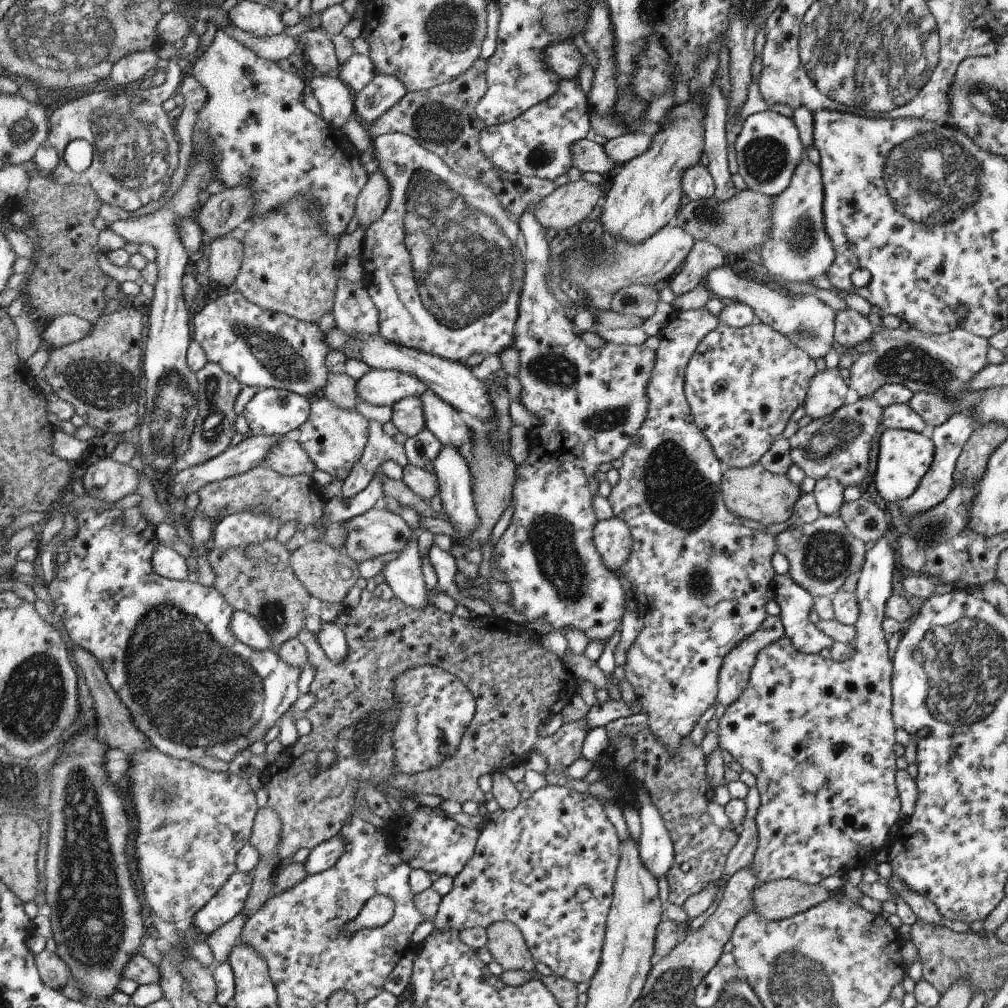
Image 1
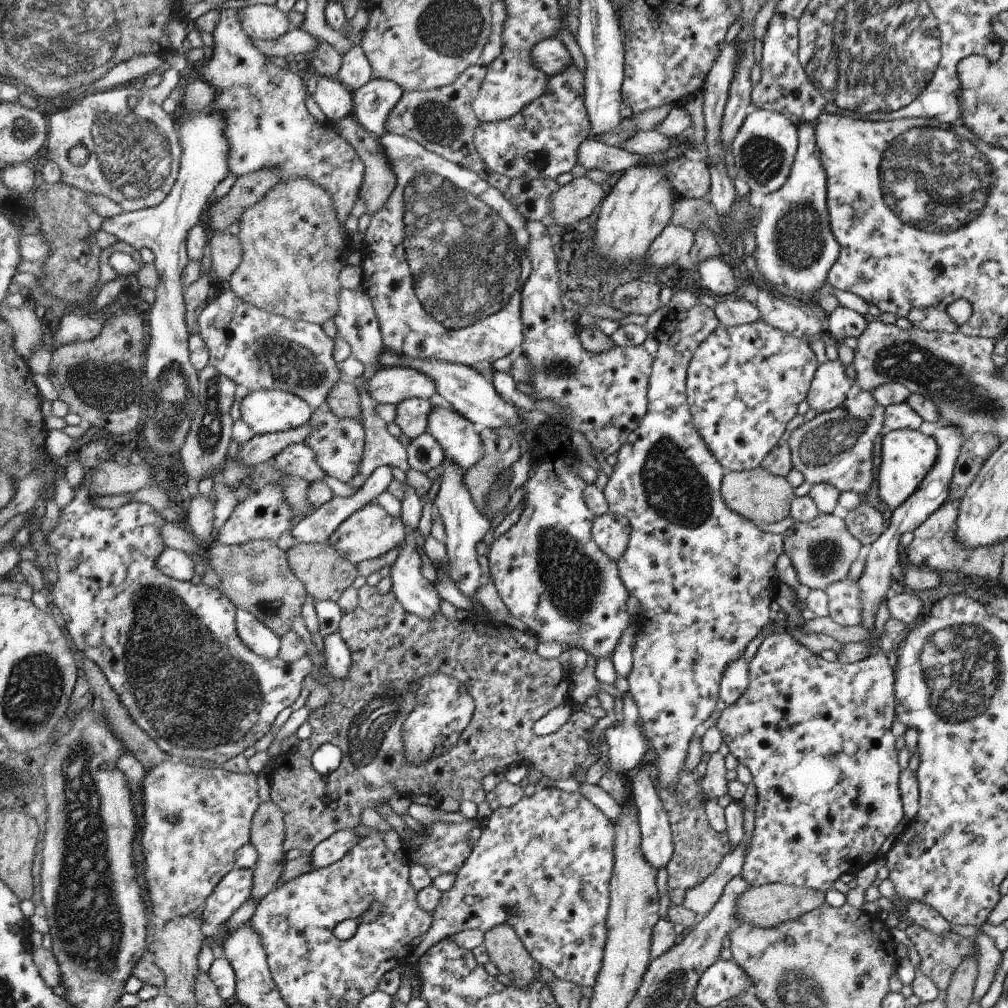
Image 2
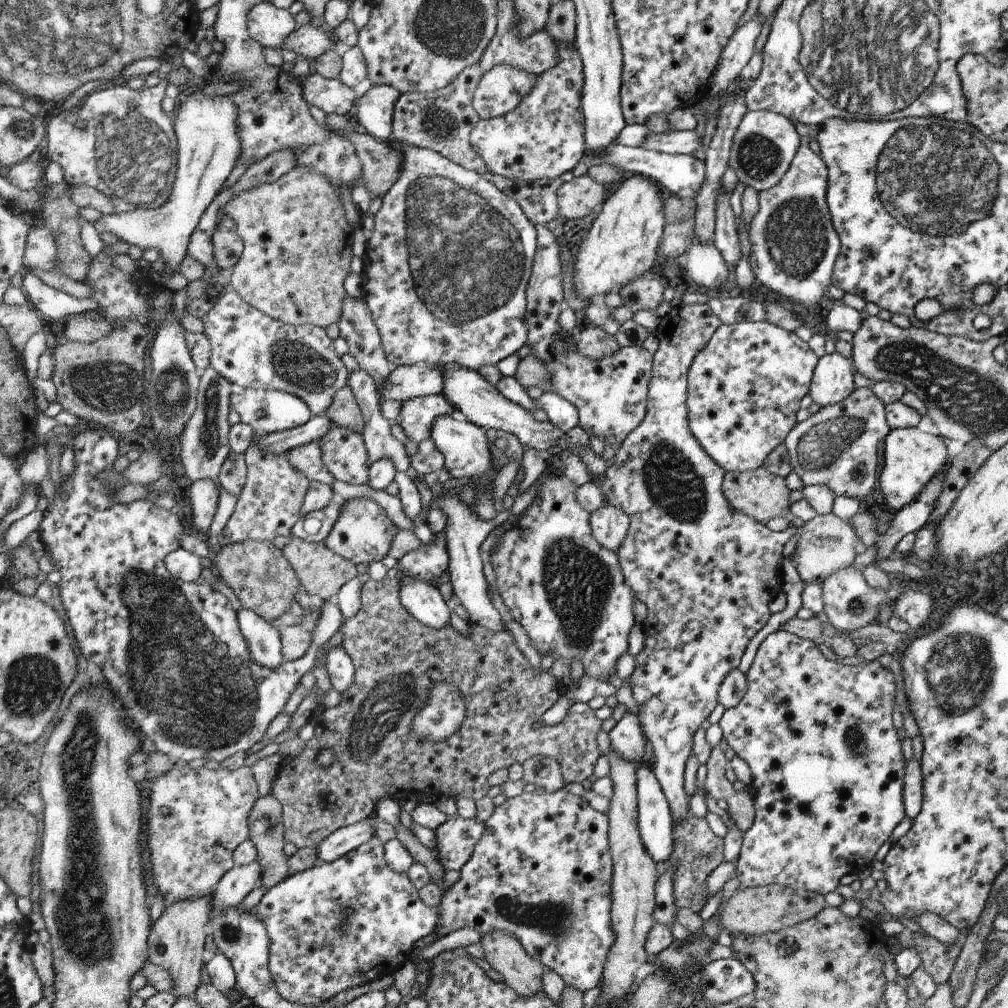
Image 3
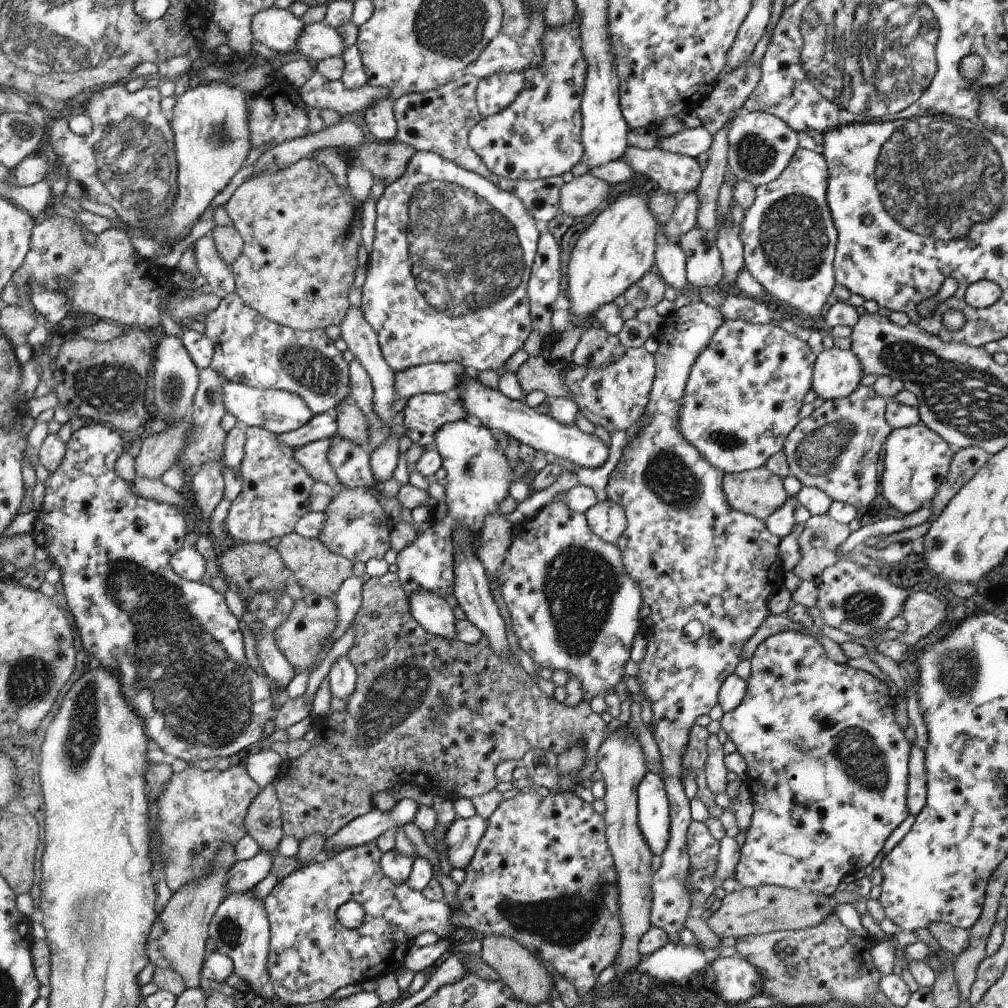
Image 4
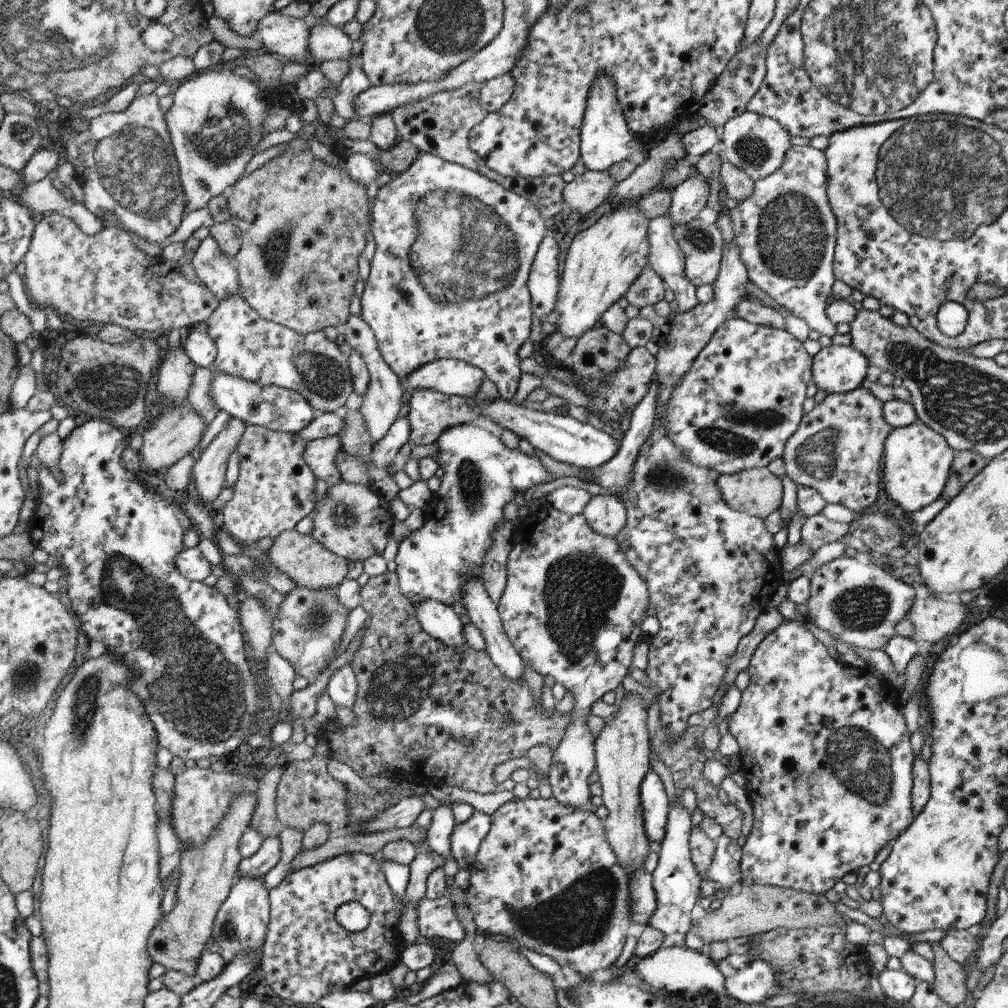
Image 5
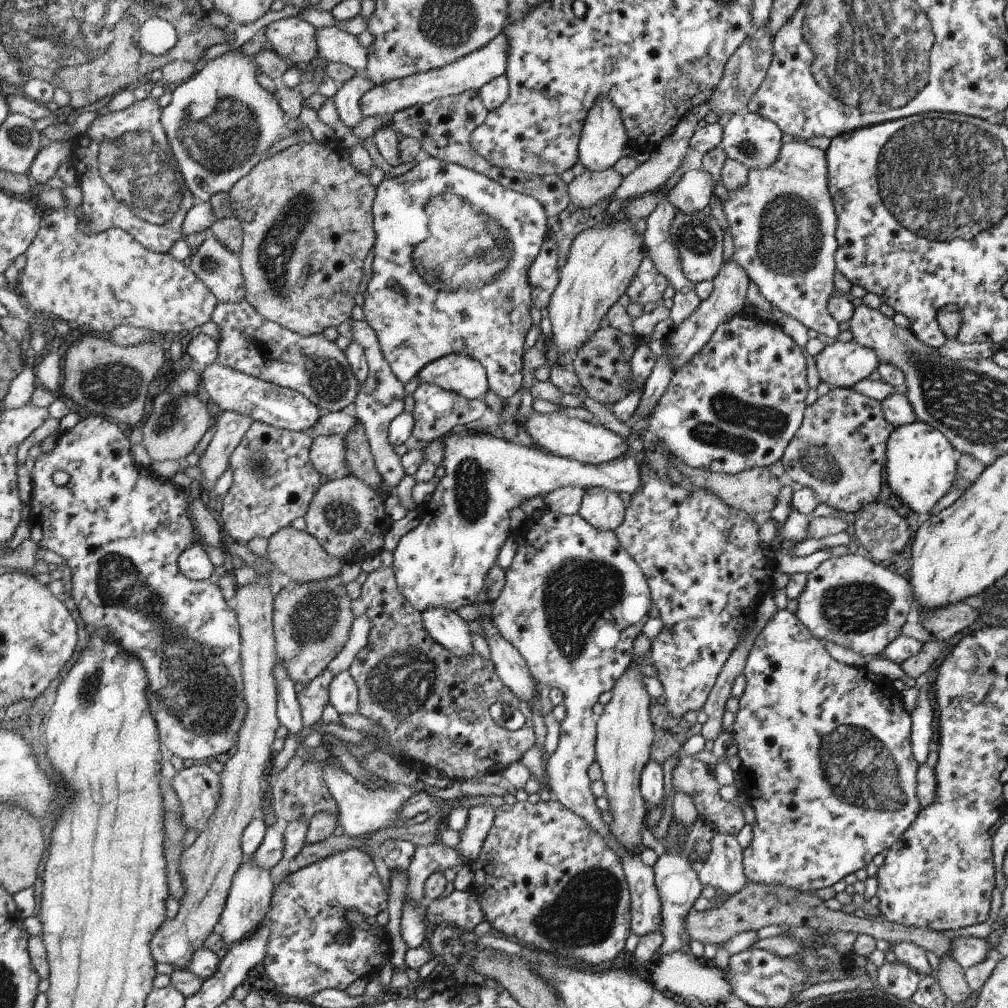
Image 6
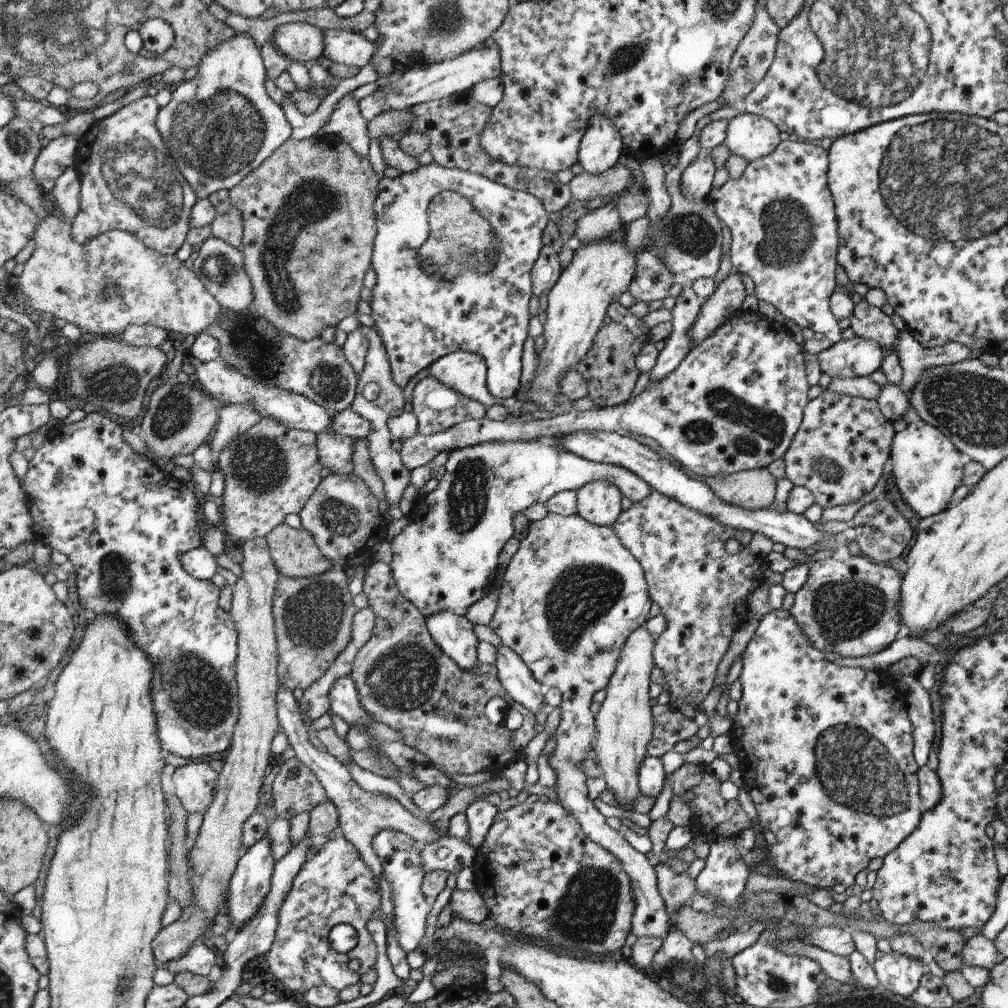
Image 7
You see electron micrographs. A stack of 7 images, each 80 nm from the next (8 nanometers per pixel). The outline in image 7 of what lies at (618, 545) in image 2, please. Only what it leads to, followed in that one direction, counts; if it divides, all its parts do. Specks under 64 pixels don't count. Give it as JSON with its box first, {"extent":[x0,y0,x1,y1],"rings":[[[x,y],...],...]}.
{"extent":[577,481,623,527],"rings":[[[592,481],[577,491],[577,514],[584,520],[601,527],[612,527],[623,510],[620,505],[623,493],[618,486],[608,481]]]}

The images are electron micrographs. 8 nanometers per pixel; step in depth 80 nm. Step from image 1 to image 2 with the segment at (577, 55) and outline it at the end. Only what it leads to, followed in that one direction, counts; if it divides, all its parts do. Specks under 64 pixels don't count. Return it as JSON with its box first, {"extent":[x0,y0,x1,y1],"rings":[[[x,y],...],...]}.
{"extent":[531,37,572,77],"rings":[[[556,37],[547,38],[535,44],[531,50],[531,59],[535,66],[542,69],[549,77],[564,72],[572,62],[568,49]]]}

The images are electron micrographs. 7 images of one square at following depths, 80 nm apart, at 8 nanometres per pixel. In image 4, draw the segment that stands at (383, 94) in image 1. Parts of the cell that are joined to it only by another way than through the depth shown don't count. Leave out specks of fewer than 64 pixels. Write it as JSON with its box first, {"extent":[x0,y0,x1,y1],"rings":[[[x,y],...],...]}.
{"extent":[363,97,397,142],"rings":[[[391,97],[378,100],[363,114],[370,133],[380,142],[395,141],[397,123],[393,114],[393,102]]]}

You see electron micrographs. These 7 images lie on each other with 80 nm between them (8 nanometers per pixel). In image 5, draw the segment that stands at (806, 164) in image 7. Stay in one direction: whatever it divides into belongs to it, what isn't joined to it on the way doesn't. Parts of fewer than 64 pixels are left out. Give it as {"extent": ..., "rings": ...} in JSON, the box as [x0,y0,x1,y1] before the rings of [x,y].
{"extent":[728,146,838,338],"rings":[[[790,146],[786,150],[784,156],[784,162],[782,166],[766,176],[766,178],[760,178],[760,180],[754,181],[753,193],[745,200],[740,200],[738,207],[728,210],[728,215],[731,218],[732,225],[734,226],[735,244],[738,244],[738,250],[740,250],[740,260],[743,260],[743,264],[747,266],[748,279],[754,283],[762,292],[766,293],[769,297],[774,299],[779,305],[783,306],[792,313],[795,317],[802,319],[810,330],[820,333],[820,335],[833,338],[837,332],[837,327],[830,322],[830,318],[826,316],[826,308],[831,301],[832,286],[835,282],[833,272],[833,258],[835,254],[836,246],[836,232],[838,224],[836,216],[830,208],[830,202],[827,194],[828,176],[827,176],[827,161],[824,155],[824,151],[816,150],[810,146]]]}

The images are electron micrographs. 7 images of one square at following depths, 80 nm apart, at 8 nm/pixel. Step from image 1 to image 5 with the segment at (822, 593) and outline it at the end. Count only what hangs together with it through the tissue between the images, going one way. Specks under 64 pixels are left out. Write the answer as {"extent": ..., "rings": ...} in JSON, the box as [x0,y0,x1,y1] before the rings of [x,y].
{"extent":[800,514,850,555],"rings":[[[818,514],[808,517],[802,526],[802,539],[800,543],[806,544],[813,555],[824,544],[839,542],[846,534],[850,534],[850,526],[845,523],[833,522],[826,516]]]}

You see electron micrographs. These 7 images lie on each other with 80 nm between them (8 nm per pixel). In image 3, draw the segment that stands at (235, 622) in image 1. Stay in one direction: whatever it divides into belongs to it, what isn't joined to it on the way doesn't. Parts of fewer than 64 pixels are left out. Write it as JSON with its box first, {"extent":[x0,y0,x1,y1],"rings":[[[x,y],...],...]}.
{"extent":[239,609,284,670],"rings":[[[249,609],[240,610],[239,626],[258,664],[272,670],[284,664],[278,629]]]}

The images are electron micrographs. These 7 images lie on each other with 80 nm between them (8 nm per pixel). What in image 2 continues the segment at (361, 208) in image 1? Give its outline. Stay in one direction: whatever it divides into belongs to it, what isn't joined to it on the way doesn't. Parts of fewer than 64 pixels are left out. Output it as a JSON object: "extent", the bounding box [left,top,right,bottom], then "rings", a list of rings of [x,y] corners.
{"extent":[334,116,397,214],"rings":[[[347,116],[334,126],[350,144],[355,145],[360,160],[367,164],[367,175],[363,178],[359,197],[364,200],[365,214],[376,214],[386,204],[397,180],[379,139],[368,132],[353,116]]]}

